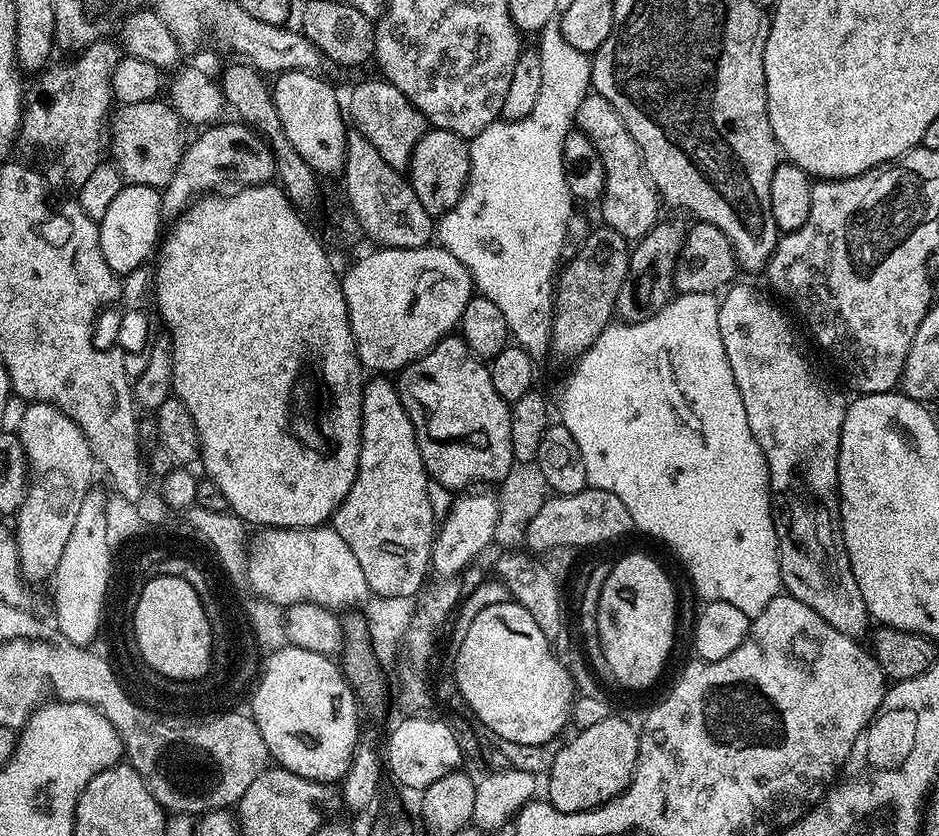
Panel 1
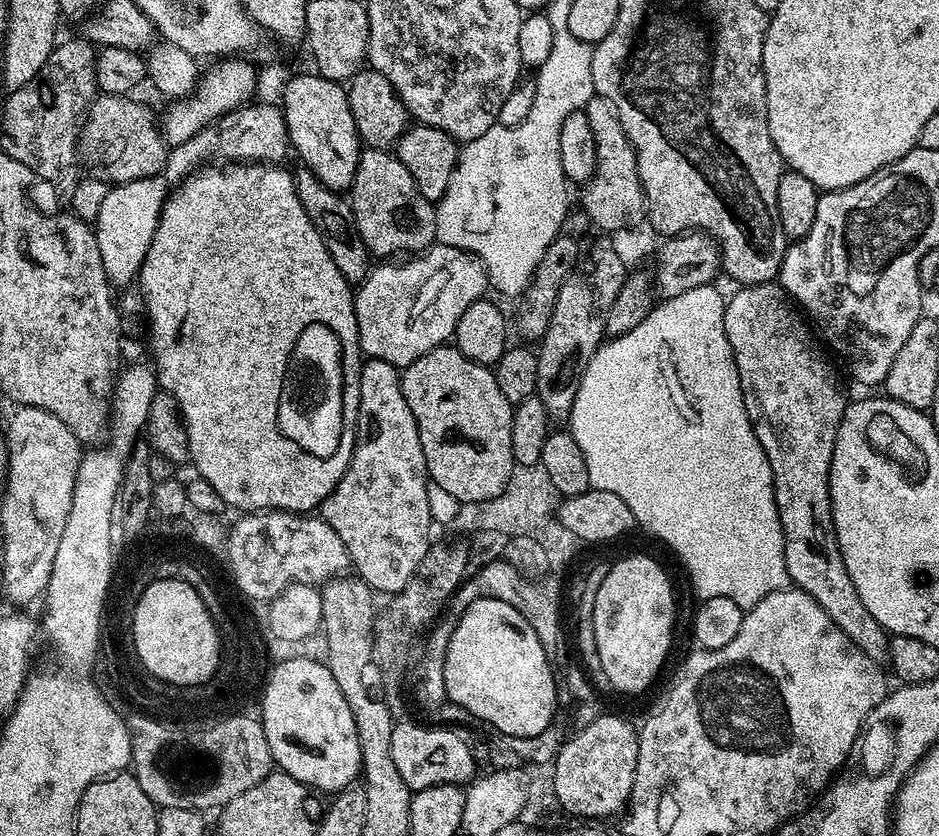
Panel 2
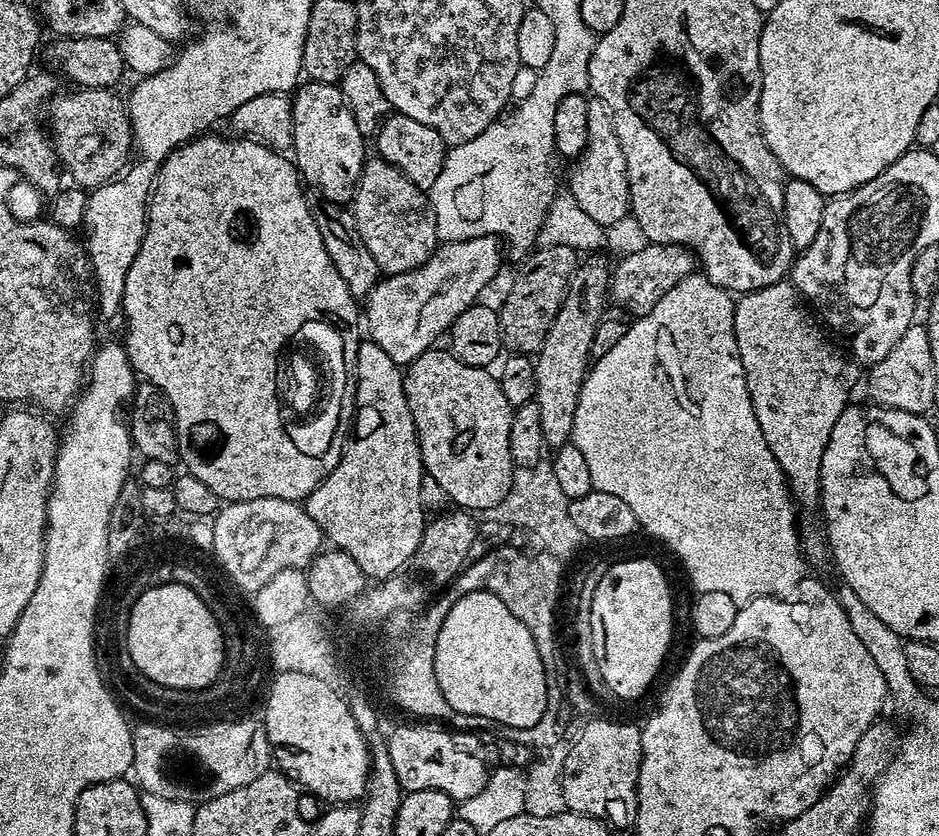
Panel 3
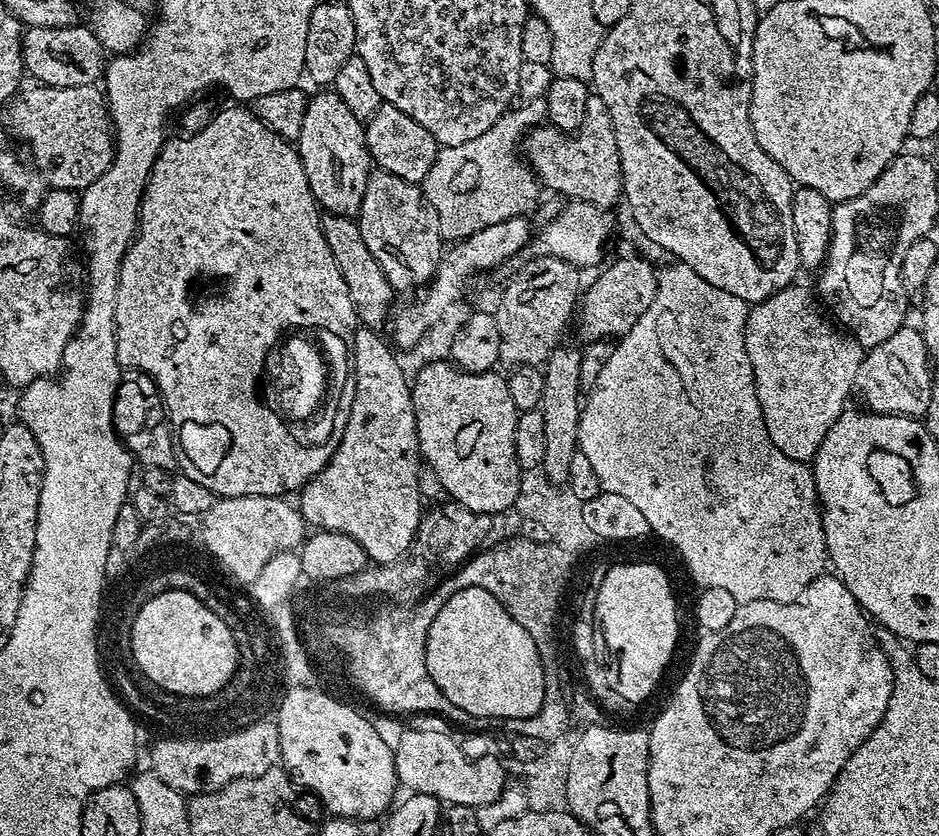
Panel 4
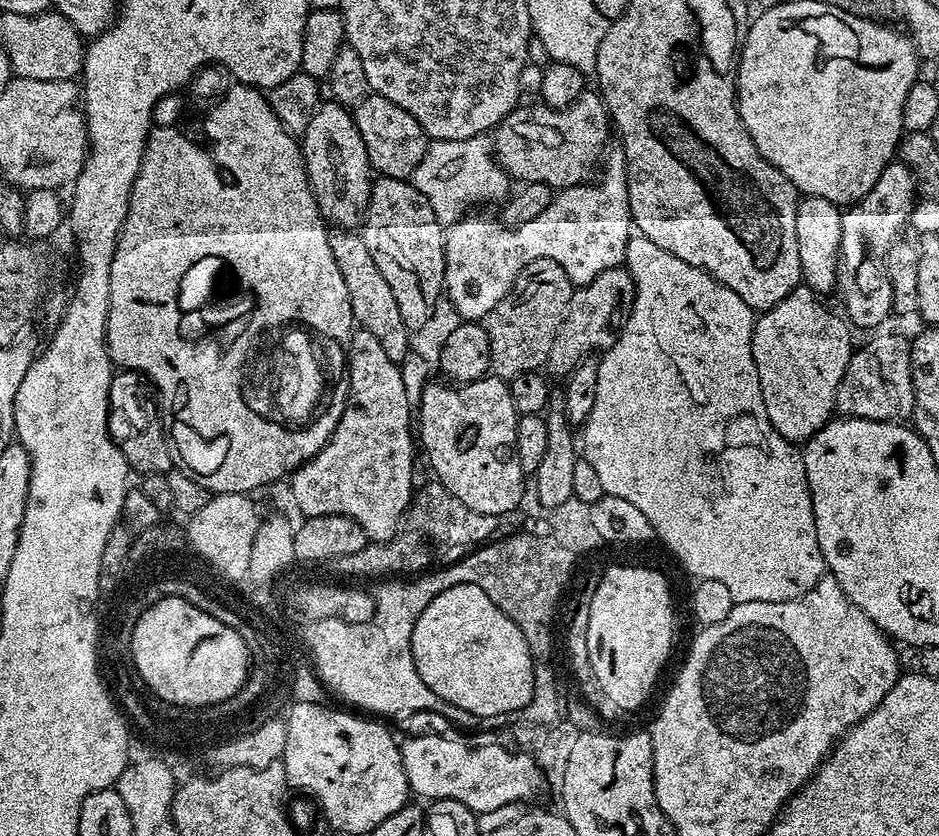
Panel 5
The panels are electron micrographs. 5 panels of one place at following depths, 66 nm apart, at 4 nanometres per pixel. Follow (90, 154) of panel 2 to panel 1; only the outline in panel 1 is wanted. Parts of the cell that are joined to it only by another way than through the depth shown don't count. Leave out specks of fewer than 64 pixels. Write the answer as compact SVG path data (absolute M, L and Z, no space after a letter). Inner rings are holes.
M163 99L125 104L110 120L110 156L128 184L145 184L163 190L174 178L186 147L185 121ZM164 103L164 104L163 104ZM117 115L117 116L116 116Z

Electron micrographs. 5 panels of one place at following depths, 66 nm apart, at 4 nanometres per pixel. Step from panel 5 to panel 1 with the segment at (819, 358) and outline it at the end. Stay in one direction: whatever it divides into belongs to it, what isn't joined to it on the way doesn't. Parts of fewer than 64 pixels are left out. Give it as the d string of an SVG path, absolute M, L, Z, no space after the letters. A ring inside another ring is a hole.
M733 283L719 297L718 334L722 334L722 346L726 346L730 370L734 370L734 382L738 382L742 406L746 406L746 422L750 422L750 434L754 434L766 458L772 519L776 521L780 555L780 583L787 595L798 598L798 602L806 602L806 606L830 622L834 630L853 638L867 637L870 632L868 607L862 598L862 590L858 590L858 582L854 582L850 558L846 554L840 529L838 454L842 422L849 401L844 400L843 394L812 365L791 322L775 304L777 301L763 287L760 289L752 284L740 283Z

